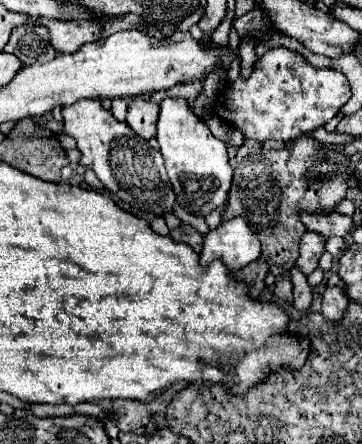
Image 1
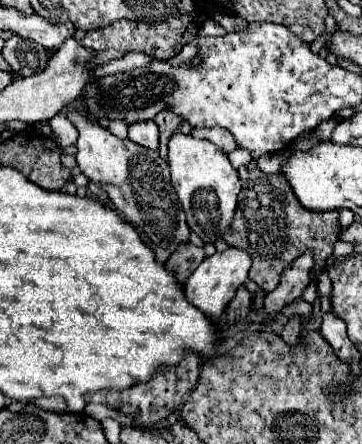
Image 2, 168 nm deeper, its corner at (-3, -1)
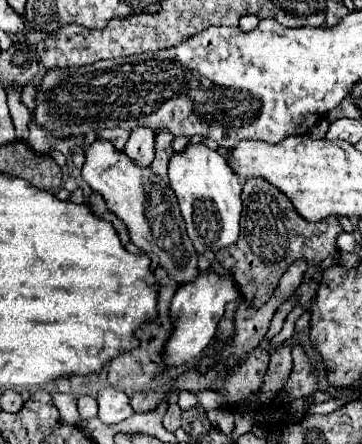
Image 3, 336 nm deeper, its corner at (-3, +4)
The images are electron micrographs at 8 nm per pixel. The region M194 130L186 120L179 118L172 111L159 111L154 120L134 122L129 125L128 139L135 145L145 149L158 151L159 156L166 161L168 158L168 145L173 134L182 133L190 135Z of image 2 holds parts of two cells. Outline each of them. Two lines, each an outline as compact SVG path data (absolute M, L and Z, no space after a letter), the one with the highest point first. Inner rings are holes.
M169 110L159 111L155 116L154 122L157 123L160 132L158 153L163 161L166 161L168 158L169 141L173 137L173 134L182 133L190 135L190 132L194 130L194 128L192 128L186 120L179 118L179 115L175 115Z
M154 120L134 122L129 125L128 139L135 145L142 146L145 149L158 151L160 143L160 132L157 123Z

